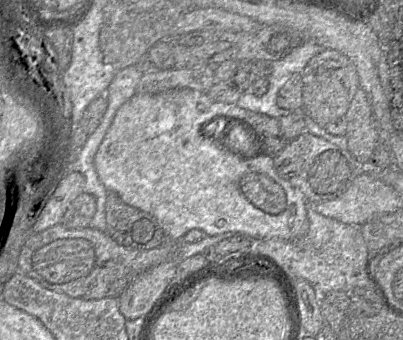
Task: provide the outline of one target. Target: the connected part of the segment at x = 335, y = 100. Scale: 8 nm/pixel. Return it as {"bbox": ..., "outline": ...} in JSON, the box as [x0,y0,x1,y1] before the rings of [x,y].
{"bbox":[301,49,359,127],"outline":[[[324,49],[310,59],[301,73],[303,109],[306,114],[323,127],[340,117],[344,117],[359,89],[359,78],[352,61],[337,50]]]}

